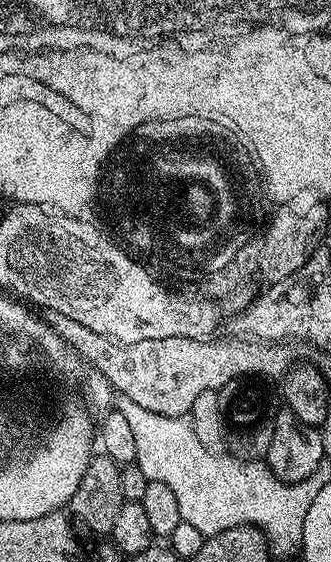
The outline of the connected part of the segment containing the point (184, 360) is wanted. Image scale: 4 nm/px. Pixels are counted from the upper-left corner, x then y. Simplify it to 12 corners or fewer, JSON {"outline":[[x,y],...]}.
{"outline":[[50,328],[120,397],[184,418],[236,378],[277,380],[278,347],[237,336],[114,342]]}

